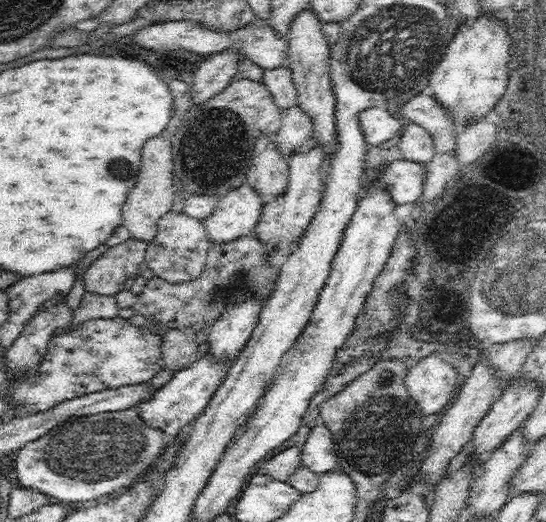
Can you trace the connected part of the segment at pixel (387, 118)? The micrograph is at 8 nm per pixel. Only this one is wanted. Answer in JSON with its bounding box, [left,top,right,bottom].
[359,104,401,146]

